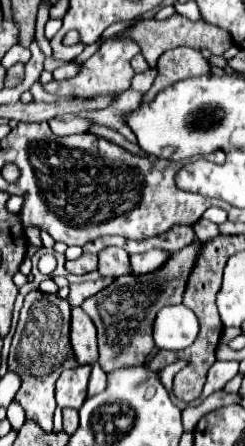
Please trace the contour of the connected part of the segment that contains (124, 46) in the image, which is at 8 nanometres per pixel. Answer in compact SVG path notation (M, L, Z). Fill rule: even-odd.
M111 37L107 39L99 51L87 59L79 71L79 75L75 75L73 79L67 81L53 81L51 85L47 85L45 89L59 95L59 97L95 97L95 95L115 95L115 93L123 93L131 87L131 79L135 75L133 67L131 67L131 59L139 53L139 45L129 39L129 37Z

